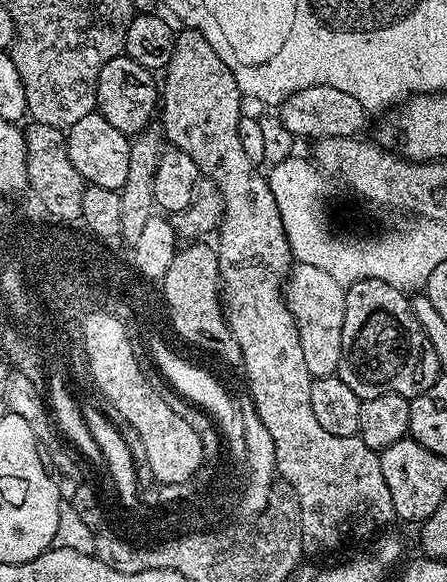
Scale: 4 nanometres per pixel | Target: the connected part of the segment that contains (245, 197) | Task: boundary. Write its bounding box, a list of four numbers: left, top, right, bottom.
[160,28,396,554]

